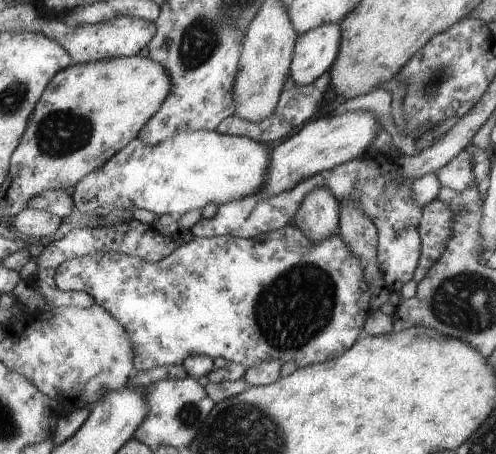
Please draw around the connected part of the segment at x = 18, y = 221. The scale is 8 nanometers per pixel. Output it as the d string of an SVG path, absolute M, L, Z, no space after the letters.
M28 206L17 214L12 229L19 237L28 241L38 241L40 238L52 237L60 222L60 217L51 212Z

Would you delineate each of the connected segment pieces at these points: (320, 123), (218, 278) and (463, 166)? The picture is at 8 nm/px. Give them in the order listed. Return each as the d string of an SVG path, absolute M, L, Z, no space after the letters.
M345 109L336 110L334 114L313 118L307 125L302 126L300 130L293 134L287 141L273 144L271 154L271 166L267 174L267 182L262 191L258 193L262 197L271 197L294 188L299 182L306 181L307 178L314 177L316 173L328 172L344 163L362 158L371 148L372 140L376 134L383 130L382 125L374 113L370 111L346 111Z
M290 224L253 239L226 235L195 237L190 242L174 249L162 261L155 263L118 253L96 253L95 255L75 258L63 262L59 266L55 282L60 290L84 291L91 294L96 305L104 307L104 310L112 313L125 326L131 336L135 350L133 362L138 372L164 364L183 364L184 360L192 355L208 355L213 359L225 358L227 361L243 364L247 369L259 365L261 362L273 360L282 360L284 363L288 360L294 360L300 368L338 358L362 336L366 320L370 316L370 292L366 279L364 279L363 267L360 264L359 259L351 253L351 248L339 237L339 230L326 241L313 243L299 227Z
M467 149L462 150L455 159L435 173L442 187L451 187L459 193L475 182L473 158Z

